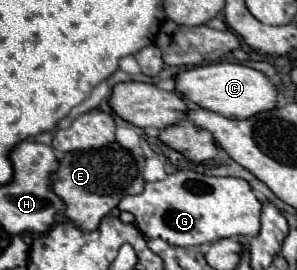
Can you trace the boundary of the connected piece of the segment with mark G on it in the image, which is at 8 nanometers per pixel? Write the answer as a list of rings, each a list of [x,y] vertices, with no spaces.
[[[179,170],[165,180],[147,182],[141,194],[119,202],[119,210],[135,216],[135,226],[147,238],[161,238],[173,246],[201,246],[219,238],[257,236],[261,220],[261,200],[243,178],[215,178],[195,170]]]

